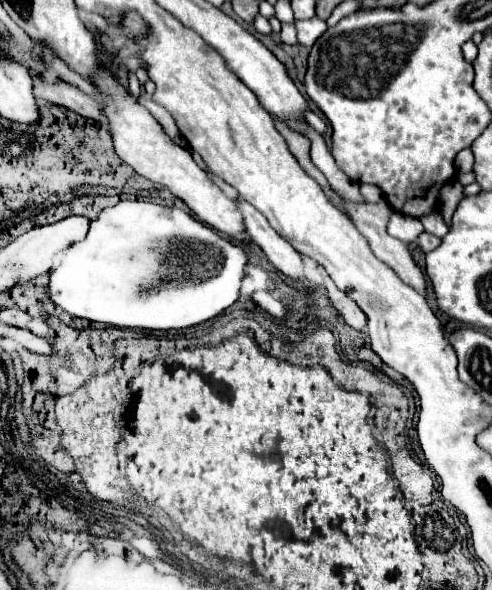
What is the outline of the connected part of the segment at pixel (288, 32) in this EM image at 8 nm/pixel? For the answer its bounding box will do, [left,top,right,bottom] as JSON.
[279,23,297,45]

